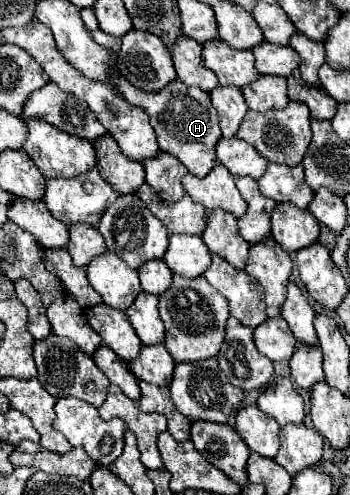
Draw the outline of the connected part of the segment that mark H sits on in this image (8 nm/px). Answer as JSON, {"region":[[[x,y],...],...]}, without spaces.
{"region":[[[120,75],[114,77],[114,83],[120,87],[130,105],[136,105],[146,111],[162,151],[180,159],[196,177],[206,177],[212,171],[212,167],[216,165],[216,143],[222,139],[222,131],[218,125],[218,113],[212,107],[208,93],[200,91],[198,87],[186,89],[184,83],[180,83],[178,79],[168,83],[168,87],[164,87],[156,95],[136,91],[136,87],[132,87]]]}

